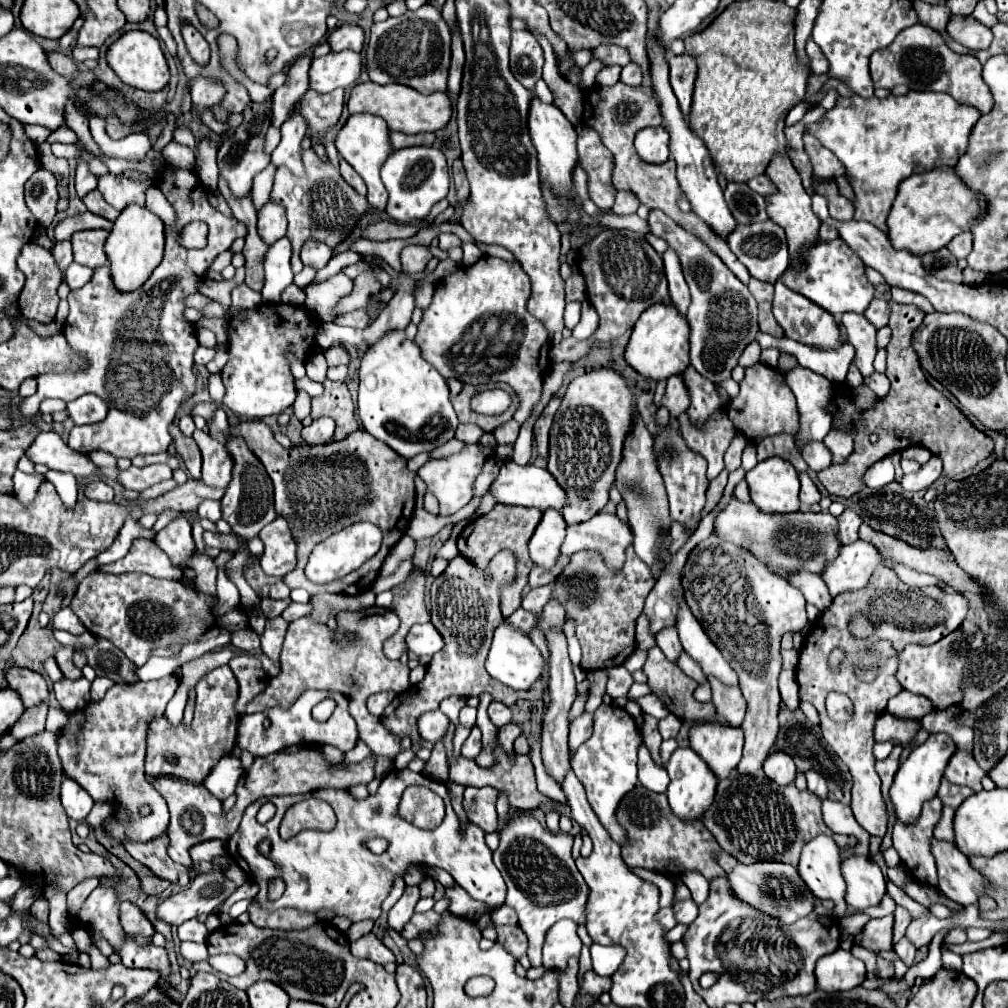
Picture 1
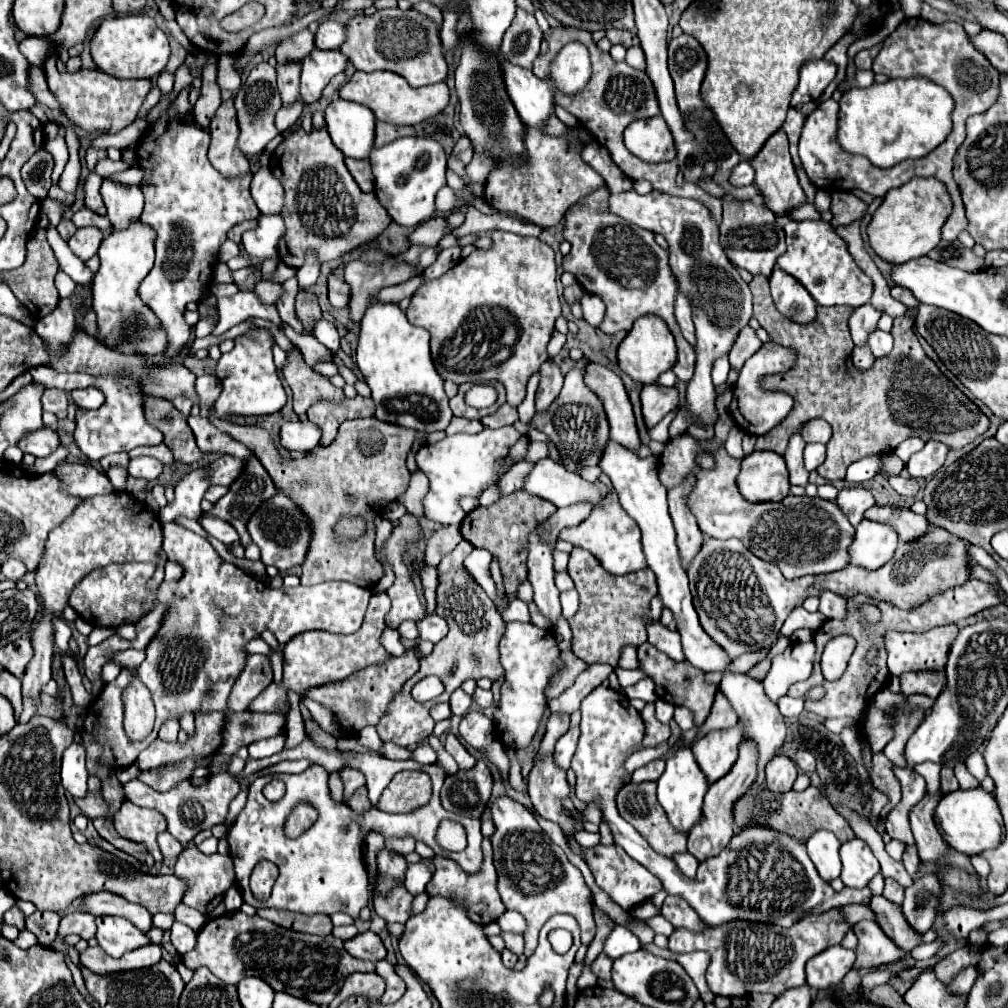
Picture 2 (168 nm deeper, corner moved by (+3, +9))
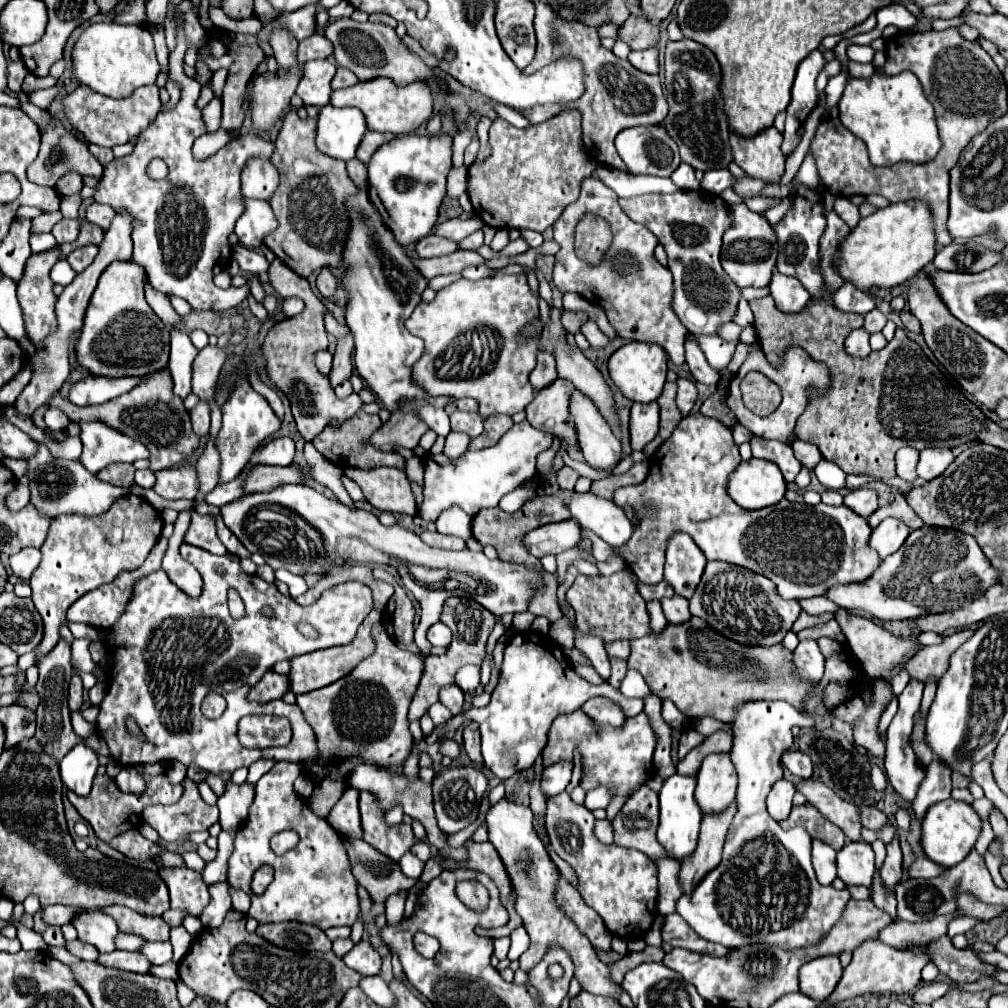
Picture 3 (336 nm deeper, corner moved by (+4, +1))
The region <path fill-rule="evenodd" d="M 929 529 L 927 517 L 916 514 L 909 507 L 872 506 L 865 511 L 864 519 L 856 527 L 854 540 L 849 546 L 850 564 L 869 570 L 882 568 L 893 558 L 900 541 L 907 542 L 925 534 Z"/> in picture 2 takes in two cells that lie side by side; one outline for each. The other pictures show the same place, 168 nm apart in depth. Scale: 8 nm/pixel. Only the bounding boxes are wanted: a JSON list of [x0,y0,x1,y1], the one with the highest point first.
[[864,506,929,542],[849,519,900,570]]

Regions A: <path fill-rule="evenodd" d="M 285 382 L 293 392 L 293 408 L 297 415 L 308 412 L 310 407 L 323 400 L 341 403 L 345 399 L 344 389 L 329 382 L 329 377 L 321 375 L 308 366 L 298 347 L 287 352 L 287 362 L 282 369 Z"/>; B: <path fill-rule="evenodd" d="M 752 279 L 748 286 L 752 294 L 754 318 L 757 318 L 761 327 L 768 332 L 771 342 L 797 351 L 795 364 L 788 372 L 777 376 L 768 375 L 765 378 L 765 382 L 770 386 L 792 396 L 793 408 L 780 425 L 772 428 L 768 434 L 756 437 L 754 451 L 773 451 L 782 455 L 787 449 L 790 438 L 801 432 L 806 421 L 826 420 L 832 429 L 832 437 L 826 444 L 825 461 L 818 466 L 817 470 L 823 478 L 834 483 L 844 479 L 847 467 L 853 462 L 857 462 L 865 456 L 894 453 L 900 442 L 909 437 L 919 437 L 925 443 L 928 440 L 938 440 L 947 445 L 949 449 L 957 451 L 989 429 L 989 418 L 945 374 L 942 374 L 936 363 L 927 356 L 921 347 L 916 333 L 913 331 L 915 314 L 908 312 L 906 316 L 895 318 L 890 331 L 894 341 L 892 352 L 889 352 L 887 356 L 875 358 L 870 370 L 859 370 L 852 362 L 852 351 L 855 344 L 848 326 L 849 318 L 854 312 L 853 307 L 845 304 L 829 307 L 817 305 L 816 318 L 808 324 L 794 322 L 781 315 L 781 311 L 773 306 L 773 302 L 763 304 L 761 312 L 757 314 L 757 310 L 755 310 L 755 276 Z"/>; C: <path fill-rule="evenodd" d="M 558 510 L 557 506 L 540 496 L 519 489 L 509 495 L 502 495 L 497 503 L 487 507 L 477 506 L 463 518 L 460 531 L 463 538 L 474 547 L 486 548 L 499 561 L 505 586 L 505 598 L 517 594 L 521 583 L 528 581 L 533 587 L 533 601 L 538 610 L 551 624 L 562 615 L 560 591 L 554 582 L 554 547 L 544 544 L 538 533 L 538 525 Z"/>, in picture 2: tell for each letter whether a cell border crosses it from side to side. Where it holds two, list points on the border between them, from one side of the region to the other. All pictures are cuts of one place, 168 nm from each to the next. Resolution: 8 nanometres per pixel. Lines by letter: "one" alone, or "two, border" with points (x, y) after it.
A: one
B: one
C: two, border (537, 529), (528, 536), (528, 580)

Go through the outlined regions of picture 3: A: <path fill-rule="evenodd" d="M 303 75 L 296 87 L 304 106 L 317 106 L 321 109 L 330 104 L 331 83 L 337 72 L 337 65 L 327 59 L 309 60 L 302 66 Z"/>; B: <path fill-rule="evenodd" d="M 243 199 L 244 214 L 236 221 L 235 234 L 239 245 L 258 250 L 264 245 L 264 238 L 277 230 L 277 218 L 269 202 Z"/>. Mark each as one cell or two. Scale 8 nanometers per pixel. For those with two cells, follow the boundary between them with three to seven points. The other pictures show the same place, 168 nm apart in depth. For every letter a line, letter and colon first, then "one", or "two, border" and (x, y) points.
A: one
B: one

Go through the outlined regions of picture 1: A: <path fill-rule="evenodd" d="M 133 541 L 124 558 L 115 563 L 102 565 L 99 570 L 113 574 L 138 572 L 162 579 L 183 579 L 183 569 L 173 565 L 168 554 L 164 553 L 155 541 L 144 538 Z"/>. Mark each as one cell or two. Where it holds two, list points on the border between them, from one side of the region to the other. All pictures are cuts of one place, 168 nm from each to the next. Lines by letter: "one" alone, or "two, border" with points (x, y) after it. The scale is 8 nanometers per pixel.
A: one

